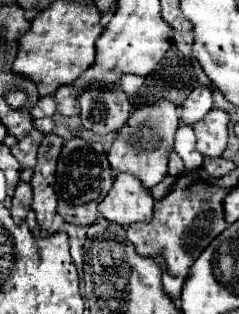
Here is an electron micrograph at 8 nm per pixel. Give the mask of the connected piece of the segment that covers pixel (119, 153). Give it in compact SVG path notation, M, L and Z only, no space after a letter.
M159 100L153 106L139 106L131 112L125 126L117 132L117 138L107 154L111 170L115 174L119 172L131 172L135 178L141 180L141 184L149 190L155 184L159 184L167 174L167 156L173 150L175 130L177 130L177 108L167 102Z

